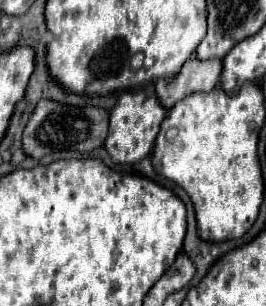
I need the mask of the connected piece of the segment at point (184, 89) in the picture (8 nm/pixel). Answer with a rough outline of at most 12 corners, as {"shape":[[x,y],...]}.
{"shape":[[187,60],[173,82],[157,80],[163,108],[193,92],[209,92],[221,60]]}

